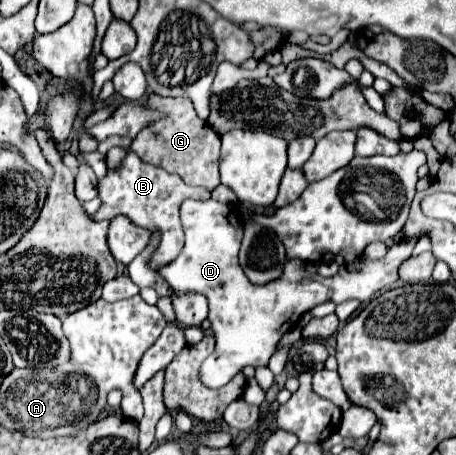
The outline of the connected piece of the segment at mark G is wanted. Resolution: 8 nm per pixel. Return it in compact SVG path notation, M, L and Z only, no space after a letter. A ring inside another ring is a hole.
M151 94L147 100L149 108L161 110L167 118L143 128L135 138L131 150L143 160L153 166L161 166L167 172L179 174L189 186L203 186L213 190L219 186L219 148L221 140L219 134L203 120L199 120L193 102L189 98L163 98Z

